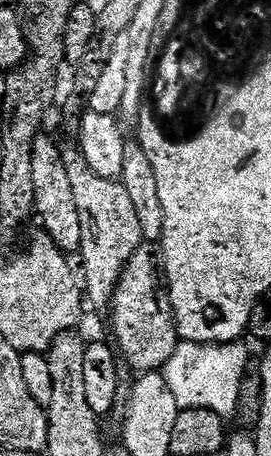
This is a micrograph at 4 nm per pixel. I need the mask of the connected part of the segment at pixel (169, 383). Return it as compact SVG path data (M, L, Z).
M179 341L176 352L163 367L165 384L179 410L208 408L224 420L235 415L240 384L249 367L248 352L242 342L200 343Z

